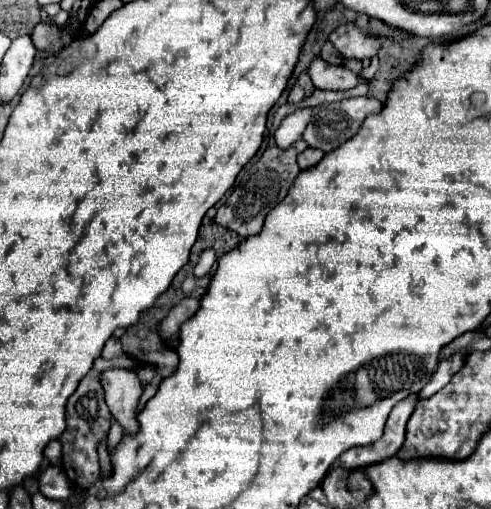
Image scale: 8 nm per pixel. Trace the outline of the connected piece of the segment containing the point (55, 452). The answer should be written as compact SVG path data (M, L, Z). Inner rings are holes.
M50 440L48 446L44 448L44 456L48 458L50 464L60 464L60 458L62 458L62 448L60 448L60 442L58 440Z

